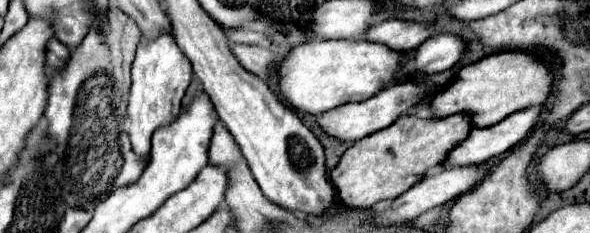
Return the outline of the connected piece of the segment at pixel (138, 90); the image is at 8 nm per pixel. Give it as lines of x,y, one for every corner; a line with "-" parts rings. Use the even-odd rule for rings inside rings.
160,35
156,41
144,41
138,45
136,59
132,65
132,91
128,101
128,117
132,119
132,129
128,131
132,149
138,157
148,163
150,139
158,125
168,125
176,113
182,109
182,97
190,85
192,67
188,57
178,49
172,35

